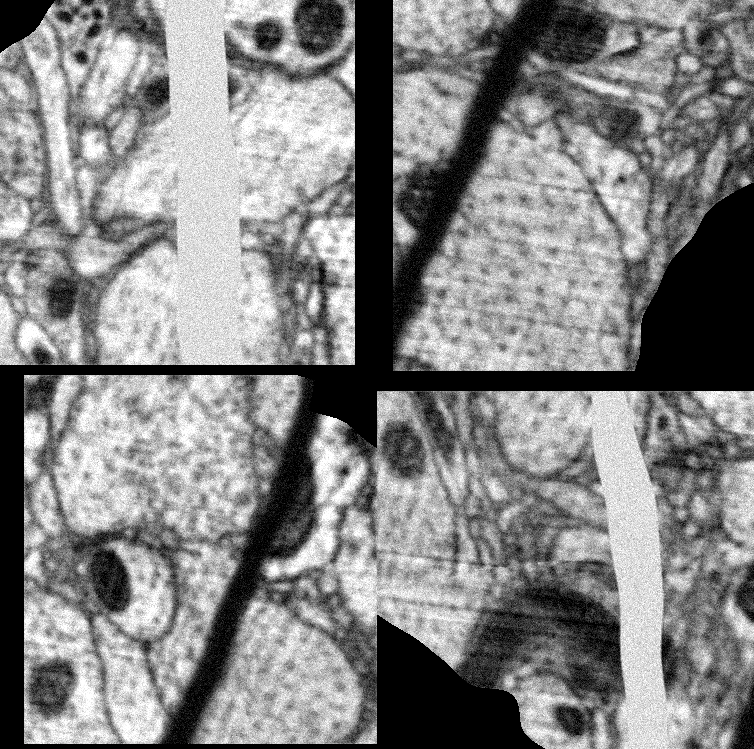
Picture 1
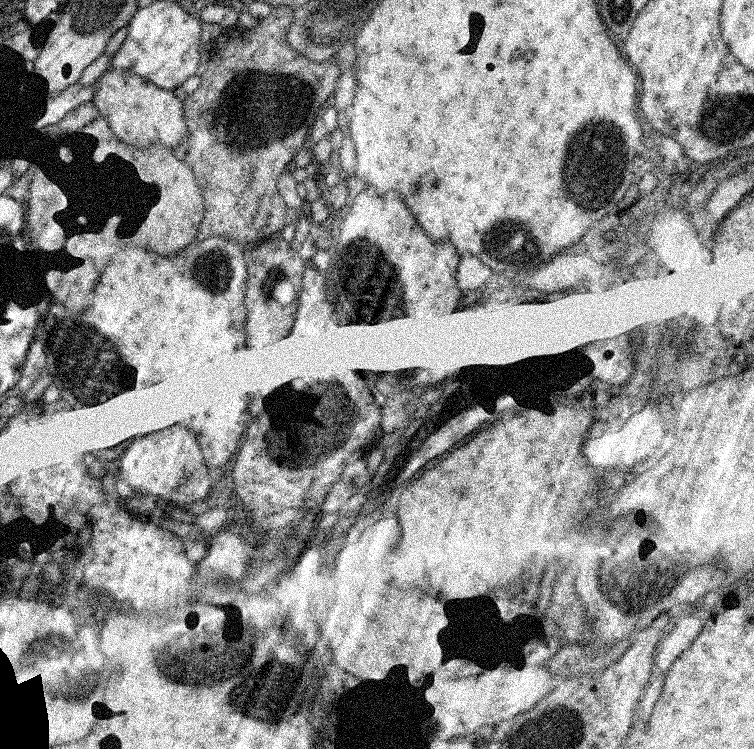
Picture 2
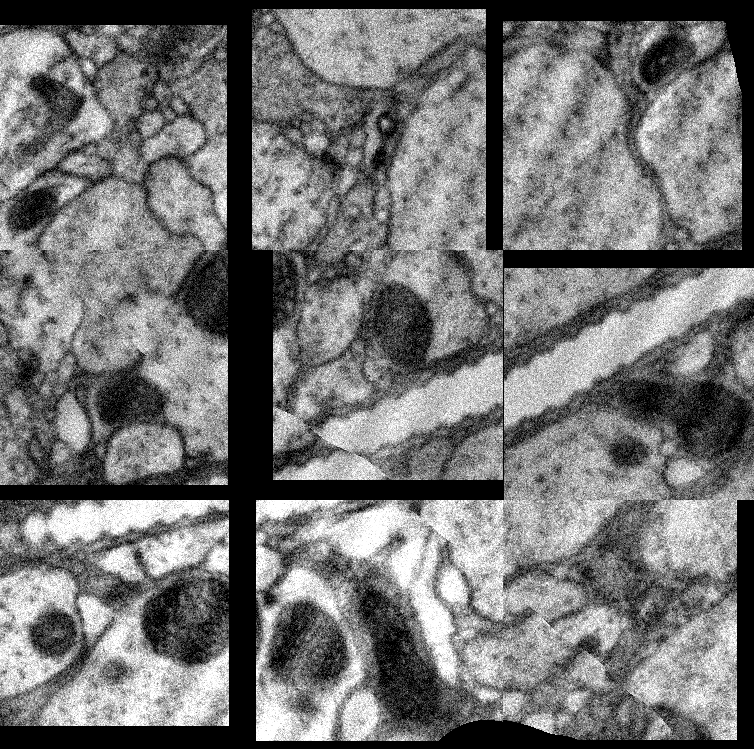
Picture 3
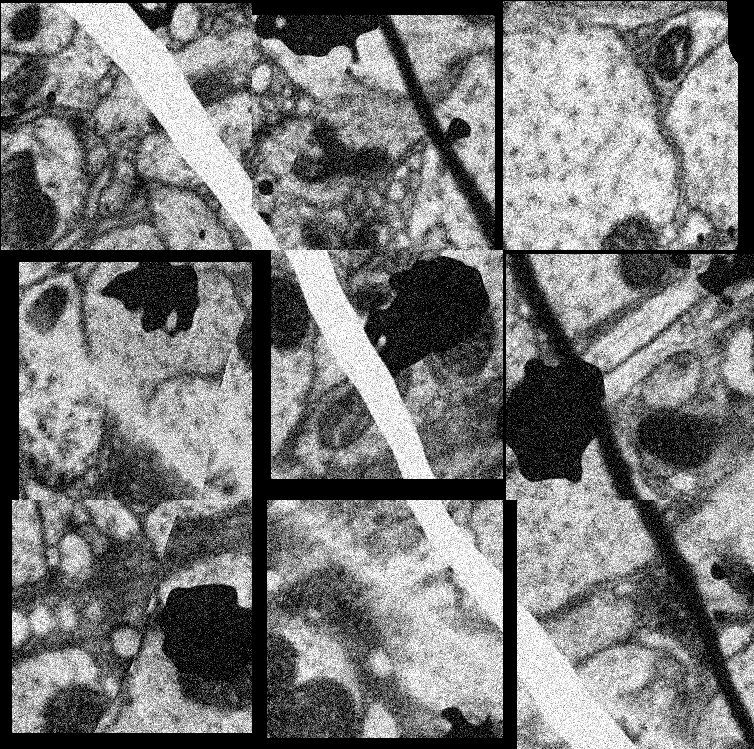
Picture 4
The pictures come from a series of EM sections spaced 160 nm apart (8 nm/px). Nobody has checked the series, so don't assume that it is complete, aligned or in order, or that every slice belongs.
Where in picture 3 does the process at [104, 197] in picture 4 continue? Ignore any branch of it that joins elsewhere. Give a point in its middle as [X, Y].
[125, 83]

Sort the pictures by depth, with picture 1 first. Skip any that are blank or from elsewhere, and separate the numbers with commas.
1, 2, 4, 3

